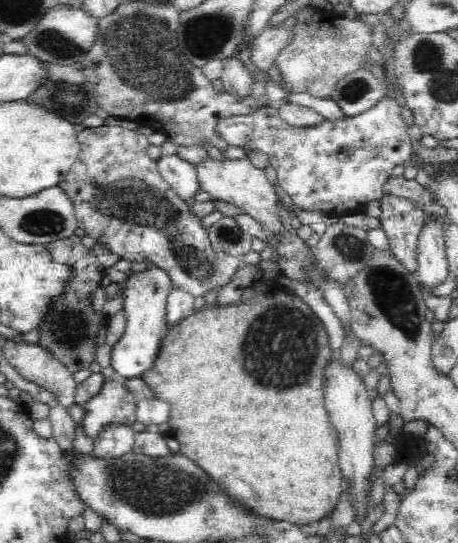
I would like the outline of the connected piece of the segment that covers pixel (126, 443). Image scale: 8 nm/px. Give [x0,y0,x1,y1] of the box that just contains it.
[93,425,135,459]

